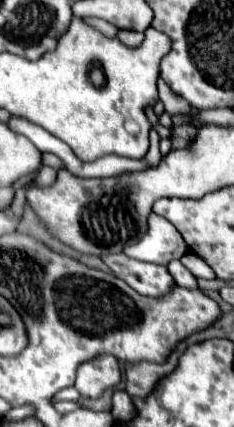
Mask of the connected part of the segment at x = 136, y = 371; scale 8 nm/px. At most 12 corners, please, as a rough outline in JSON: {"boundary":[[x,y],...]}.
{"boundary":[[195,335],[179,341],[163,365],[127,363],[125,391],[145,397],[163,375],[177,367],[179,355]]}

